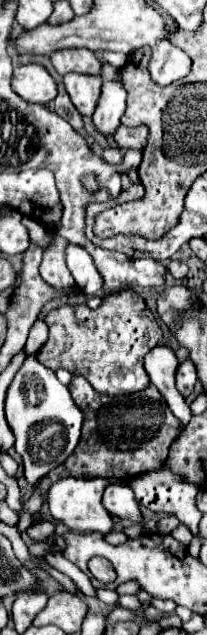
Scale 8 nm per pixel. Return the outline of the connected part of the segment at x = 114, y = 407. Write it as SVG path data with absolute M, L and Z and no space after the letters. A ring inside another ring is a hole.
M73 376L69 392L75 404L85 414L81 442L77 444L75 452L63 464L59 464L59 468L55 468L55 472L49 472L47 478L41 484L37 484L35 494L23 504L23 512L27 514L39 512L49 486L63 476L81 476L81 478L101 476L101 478L129 480L161 468L167 460L169 446L179 434L179 420L171 414L167 402L153 384L135 394L105 396L95 392L83 376Z

